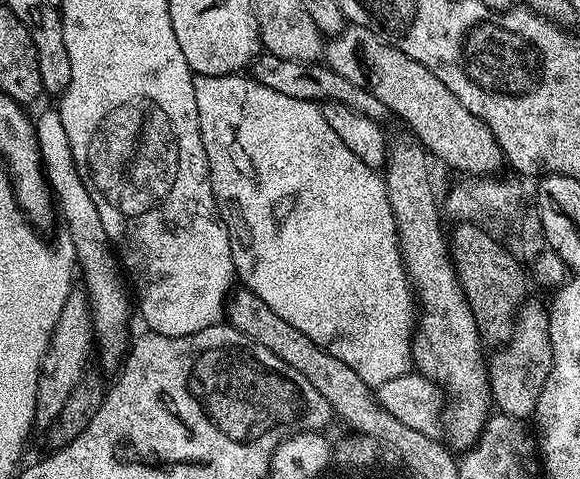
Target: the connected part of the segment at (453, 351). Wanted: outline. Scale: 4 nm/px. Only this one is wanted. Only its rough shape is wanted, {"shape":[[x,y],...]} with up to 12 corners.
{"shape":[[390,140],[387,196],[421,310],[414,370],[443,388],[442,434],[475,446],[489,367],[439,224],[429,152]]}

